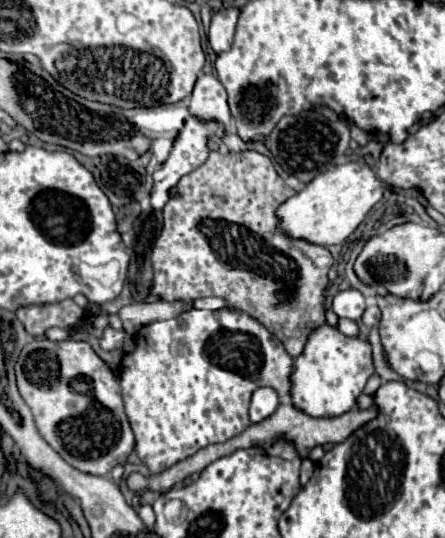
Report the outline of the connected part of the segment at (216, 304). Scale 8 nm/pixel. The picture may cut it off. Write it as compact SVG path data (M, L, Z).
M198 298L194 300L194 308L206 308L206 310L220 310L226 308L228 302L220 300L220 298Z

